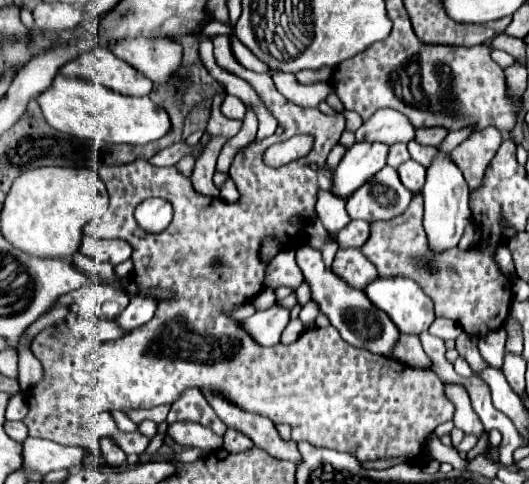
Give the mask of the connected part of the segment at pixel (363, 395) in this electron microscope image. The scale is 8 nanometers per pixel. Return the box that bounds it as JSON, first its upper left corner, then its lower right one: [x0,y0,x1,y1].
[24,35,454,461]

